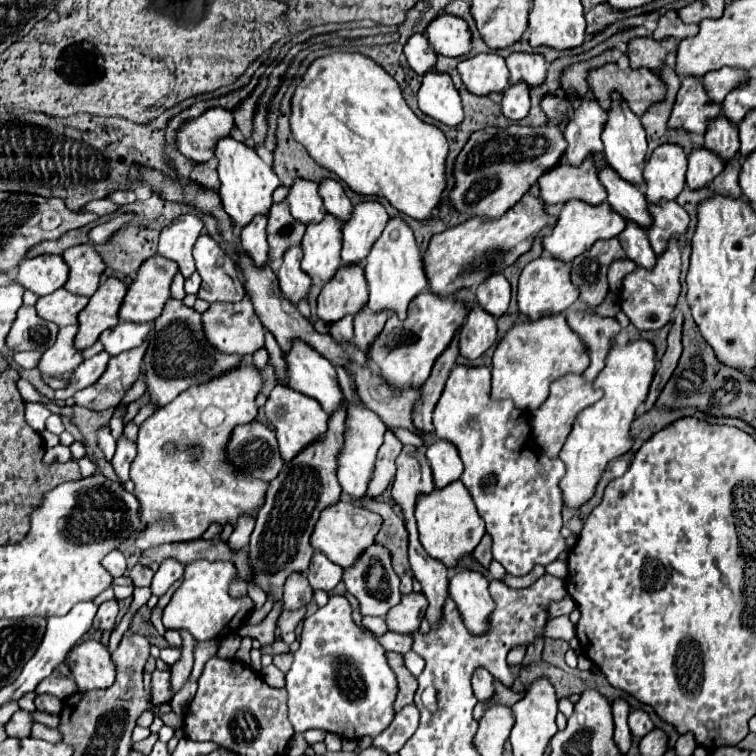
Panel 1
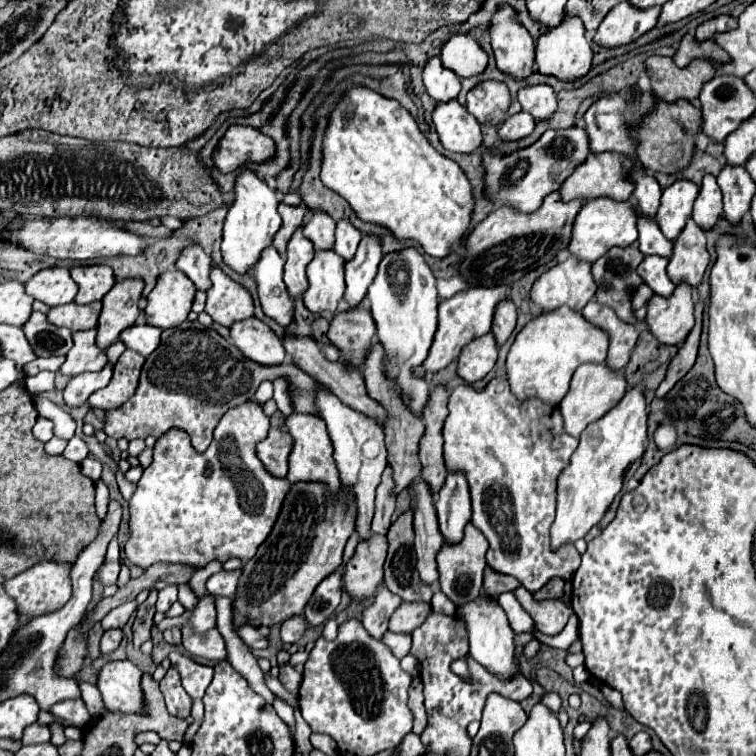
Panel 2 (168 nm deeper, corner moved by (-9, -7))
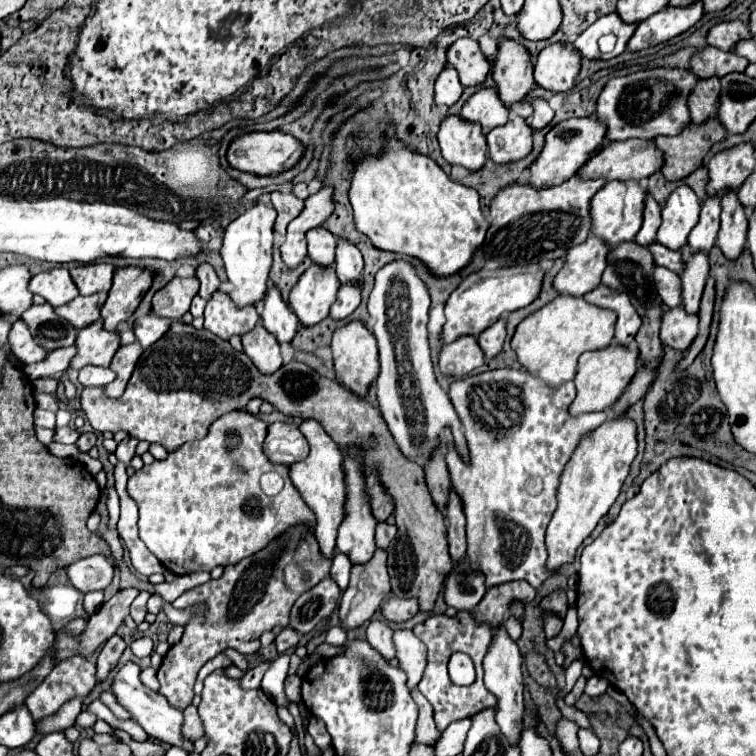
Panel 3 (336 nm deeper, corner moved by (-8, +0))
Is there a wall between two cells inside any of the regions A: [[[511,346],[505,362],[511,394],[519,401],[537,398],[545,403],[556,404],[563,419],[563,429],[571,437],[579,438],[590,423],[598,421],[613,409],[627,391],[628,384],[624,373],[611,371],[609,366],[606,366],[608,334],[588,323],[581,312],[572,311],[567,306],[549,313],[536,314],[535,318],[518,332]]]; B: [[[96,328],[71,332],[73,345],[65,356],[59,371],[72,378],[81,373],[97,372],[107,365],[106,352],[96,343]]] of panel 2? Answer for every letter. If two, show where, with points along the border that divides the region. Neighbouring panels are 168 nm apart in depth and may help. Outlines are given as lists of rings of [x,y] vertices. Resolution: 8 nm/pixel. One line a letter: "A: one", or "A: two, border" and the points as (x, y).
A: two, border (604, 362), (583, 362), (580, 364), (573, 371), (569, 386), (558, 405)
B: one

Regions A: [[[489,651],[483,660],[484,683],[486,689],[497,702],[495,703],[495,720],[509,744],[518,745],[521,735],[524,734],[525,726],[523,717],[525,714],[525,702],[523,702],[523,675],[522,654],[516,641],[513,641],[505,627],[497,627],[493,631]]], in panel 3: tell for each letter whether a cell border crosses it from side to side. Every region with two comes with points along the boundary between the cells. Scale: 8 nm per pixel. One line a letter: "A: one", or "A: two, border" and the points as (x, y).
A: one

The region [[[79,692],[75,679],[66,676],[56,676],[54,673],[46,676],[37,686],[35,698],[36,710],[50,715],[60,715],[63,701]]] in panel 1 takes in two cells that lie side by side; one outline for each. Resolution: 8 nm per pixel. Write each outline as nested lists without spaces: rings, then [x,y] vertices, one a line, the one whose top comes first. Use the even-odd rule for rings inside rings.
[[[54,673],[50,676],[46,676],[41,680],[34,693],[50,694],[58,698],[58,700],[65,701],[69,696],[73,696],[79,692],[79,687],[75,683],[75,679],[66,676],[56,676]]]
[[[50,694],[36,695],[34,703],[36,710],[50,715],[60,715],[63,706],[63,701]]]

